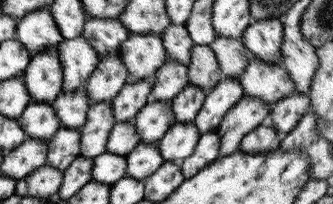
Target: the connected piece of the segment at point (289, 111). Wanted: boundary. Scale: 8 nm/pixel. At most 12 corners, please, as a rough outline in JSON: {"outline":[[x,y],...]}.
{"outline":[[290,93],[271,105],[271,127],[286,135],[310,99]]}

